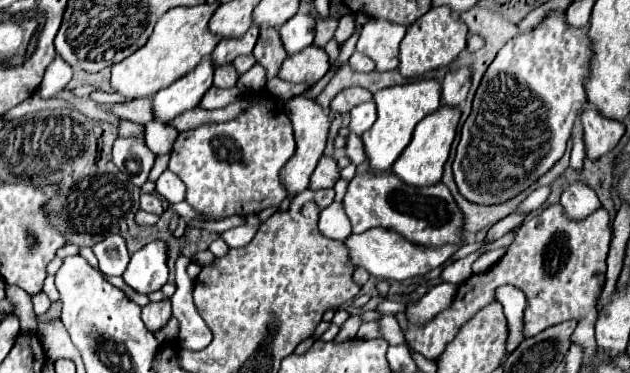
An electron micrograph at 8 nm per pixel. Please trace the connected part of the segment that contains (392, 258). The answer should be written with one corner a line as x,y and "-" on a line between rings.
383,227
367,229
365,233
351,233
343,243
349,249
349,263
353,269
365,269
373,277
395,281
425,275
427,271
443,265
457,251
457,249
415,249
415,245
403,241
403,237
399,237
395,231

